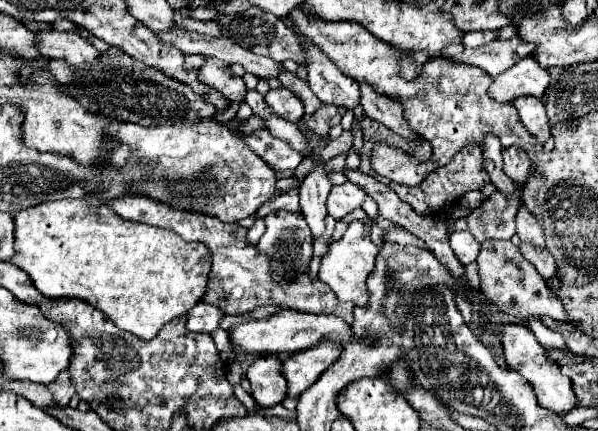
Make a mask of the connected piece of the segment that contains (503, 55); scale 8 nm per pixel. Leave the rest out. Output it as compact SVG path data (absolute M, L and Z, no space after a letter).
M513 37L509 41L491 41L477 49L467 49L463 45L449 45L445 53L449 53L449 57L453 57L455 63L475 65L485 73L489 73L491 77L495 77L505 69L513 67L521 57L533 55L533 49L535 45Z

